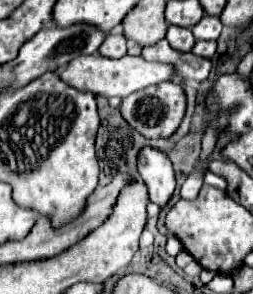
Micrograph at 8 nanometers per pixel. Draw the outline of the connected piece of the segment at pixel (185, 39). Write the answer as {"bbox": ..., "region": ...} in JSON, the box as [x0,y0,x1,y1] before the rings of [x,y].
{"bbox":[166,26,196,52],"region":[[[168,26],[166,32],[166,40],[170,42],[170,46],[178,52],[190,52],[192,46],[196,44],[192,32],[188,28],[180,28],[180,26]]]}

